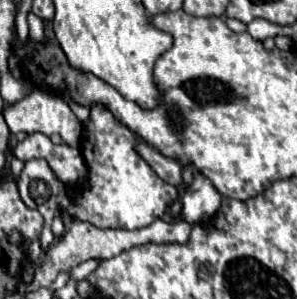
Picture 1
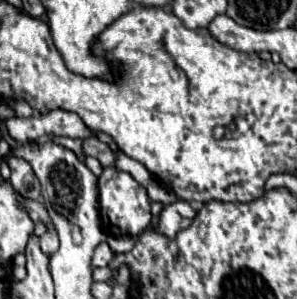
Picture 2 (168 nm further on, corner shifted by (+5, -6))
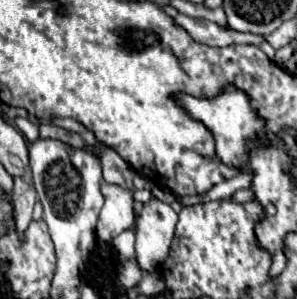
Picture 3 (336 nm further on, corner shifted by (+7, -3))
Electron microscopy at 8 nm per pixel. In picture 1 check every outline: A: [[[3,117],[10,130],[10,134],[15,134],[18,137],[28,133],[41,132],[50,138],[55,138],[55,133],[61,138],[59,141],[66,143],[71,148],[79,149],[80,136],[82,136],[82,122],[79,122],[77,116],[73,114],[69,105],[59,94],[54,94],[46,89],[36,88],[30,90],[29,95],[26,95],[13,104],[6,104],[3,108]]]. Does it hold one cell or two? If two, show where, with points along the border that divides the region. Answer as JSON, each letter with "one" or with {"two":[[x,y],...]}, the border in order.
{"A":"one"}

